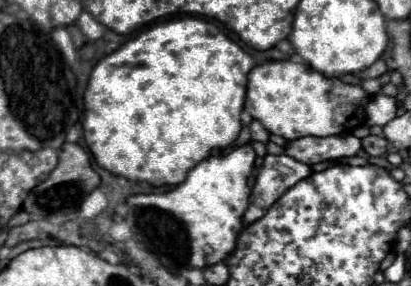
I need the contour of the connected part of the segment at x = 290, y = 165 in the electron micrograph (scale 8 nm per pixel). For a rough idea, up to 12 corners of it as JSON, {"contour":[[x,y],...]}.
{"contour":[[267,155],[245,211],[253,223],[313,169],[289,155]]}

